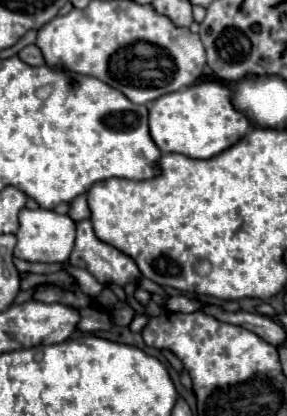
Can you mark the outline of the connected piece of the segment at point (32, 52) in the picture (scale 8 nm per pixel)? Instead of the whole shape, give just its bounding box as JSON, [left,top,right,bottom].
[17,45,45,65]

